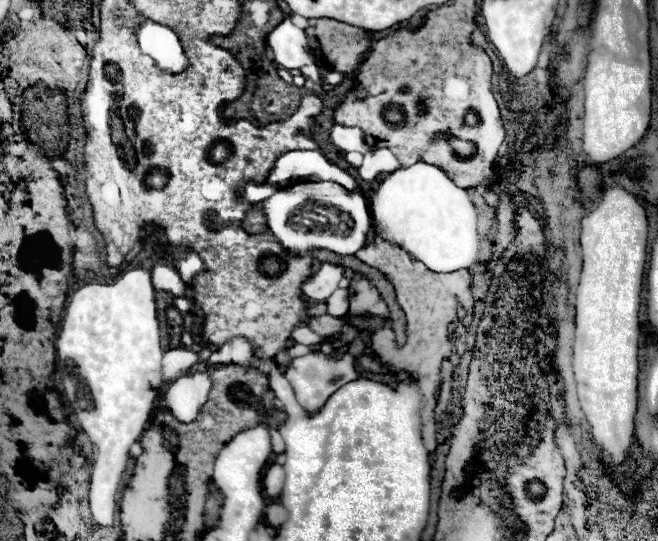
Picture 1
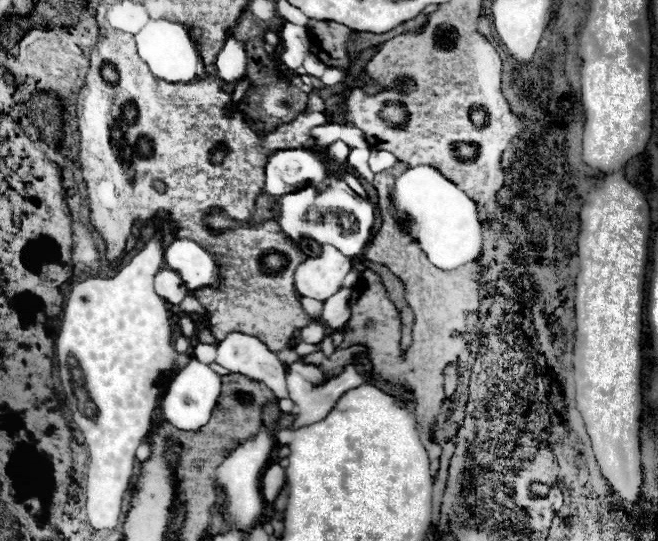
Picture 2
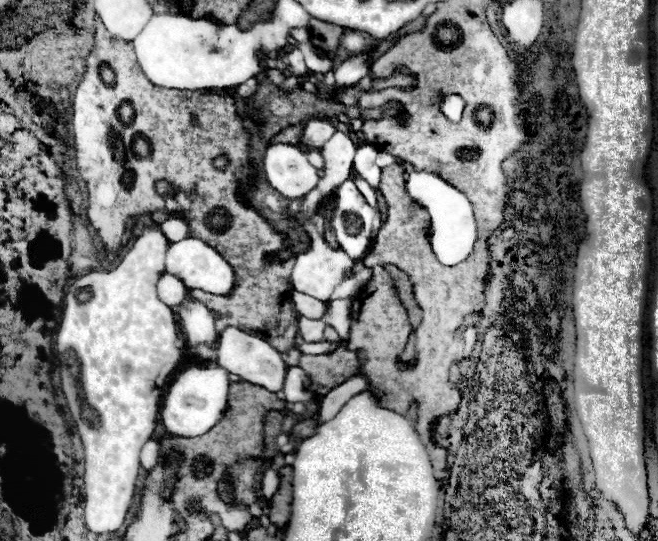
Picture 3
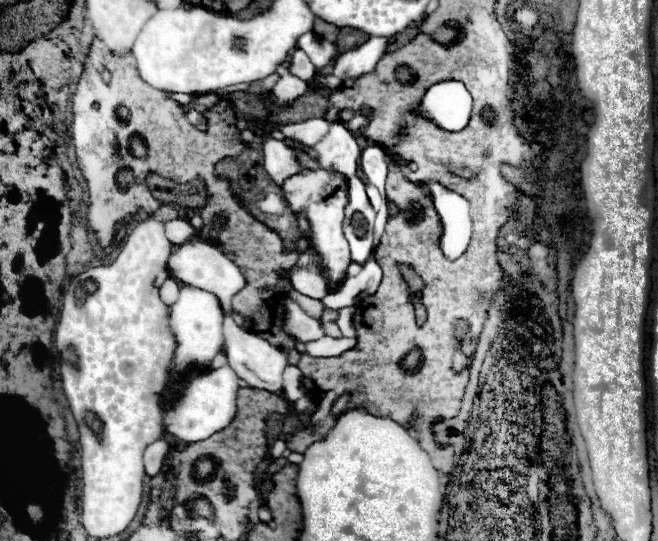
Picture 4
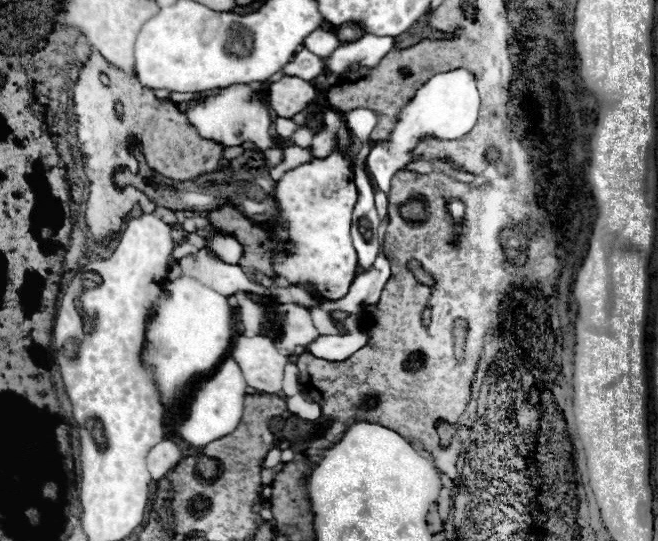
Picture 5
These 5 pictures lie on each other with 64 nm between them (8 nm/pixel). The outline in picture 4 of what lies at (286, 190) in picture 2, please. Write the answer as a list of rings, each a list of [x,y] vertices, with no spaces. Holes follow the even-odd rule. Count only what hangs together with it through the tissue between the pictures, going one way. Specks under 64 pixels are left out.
[[[264,136],[262,152],[264,152],[264,170],[278,186],[284,182],[286,176],[292,176],[302,170],[302,166],[298,166],[294,160],[294,152],[282,140]]]

